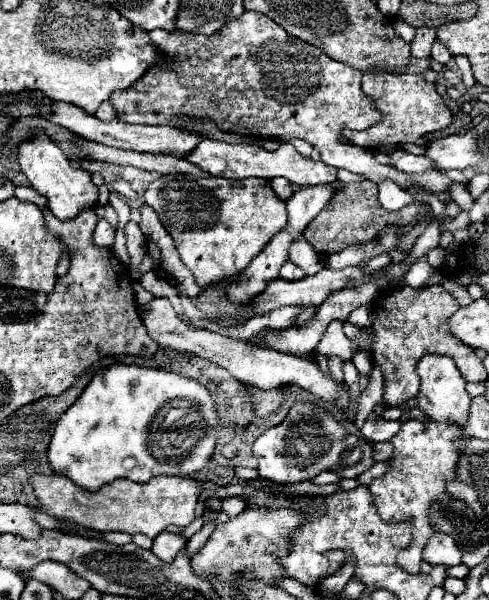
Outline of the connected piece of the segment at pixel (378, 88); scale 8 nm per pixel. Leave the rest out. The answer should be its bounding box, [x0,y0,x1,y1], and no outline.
[343,68,453,150]

